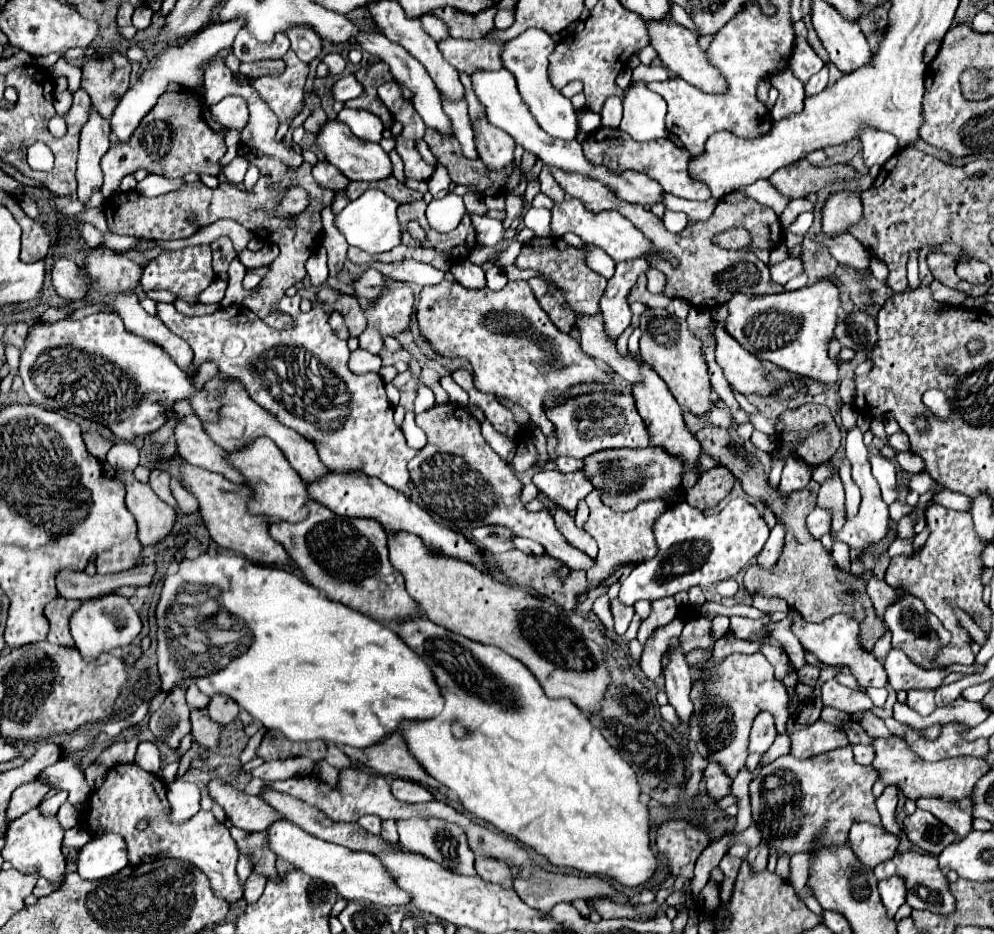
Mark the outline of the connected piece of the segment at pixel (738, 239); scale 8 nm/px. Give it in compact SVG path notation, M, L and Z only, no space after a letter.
M728 228L724 232L718 232L712 242L726 250L740 250L750 244L750 232L746 232L744 228Z

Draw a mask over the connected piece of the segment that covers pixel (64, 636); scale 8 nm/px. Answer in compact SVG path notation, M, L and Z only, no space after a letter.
M56 598L46 604L44 616L50 622L48 642L74 646L72 634L70 634L70 616L78 606L80 606L80 600L66 600L66 598Z

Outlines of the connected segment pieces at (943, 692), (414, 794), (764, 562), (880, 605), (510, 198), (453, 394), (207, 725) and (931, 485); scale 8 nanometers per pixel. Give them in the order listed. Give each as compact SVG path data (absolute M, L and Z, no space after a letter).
M964 676L962 680L958 680L958 682L954 682L954 684L944 684L944 686L940 686L940 688L936 690L936 706L946 706L946 704L954 702L954 700L960 696L962 688L964 688L964 686L972 686L972 684L976 684L976 680L972 680L972 676Z
M392 778L390 790L392 790L394 798L398 798L400 802L416 804L416 802L430 802L432 800L432 794L424 786L410 782L410 780L402 780L402 778Z
M776 524L774 530L770 532L768 542L764 544L762 552L758 554L758 564L762 568L772 568L772 564L776 564L776 560L780 558L782 542L784 542L784 526L782 524Z
M868 576L866 582L868 582L868 584L866 584L866 590L868 590L868 596L870 596L874 608L876 608L876 614L884 620L886 608L888 608L892 602L896 602L902 594L896 592L896 588L888 586L884 580L878 580L876 576Z
M506 194L506 212L508 212L508 218L504 220L506 226L510 226L510 222L520 216L524 210L524 202L520 196L514 196L514 194Z
M444 376L444 378L440 380L440 384L442 384L442 388L448 392L450 402L456 402L456 404L460 404L460 406L466 406L466 392L464 392L450 376Z
M192 708L192 734L200 746L208 750L216 748L220 744L220 732L220 724L210 720L204 708Z
M919 473L912 478L909 482L909 487L912 490L916 490L919 495L926 493L926 490L934 490L936 494L941 492L944 488L941 484L935 482L932 478L928 476L928 474Z

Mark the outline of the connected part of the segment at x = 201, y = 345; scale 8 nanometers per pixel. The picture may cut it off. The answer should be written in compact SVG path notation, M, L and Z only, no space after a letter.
M296 294L292 298L284 296L274 307L286 312L298 320L296 328L290 330L274 330L266 326L254 312L250 312L244 304L232 304L228 308L220 308L214 314L206 316L184 316L180 314L174 304L158 302L156 304L156 316L182 340L190 344L194 350L194 370L206 362L212 360L218 366L218 372L224 380L238 380L248 396L260 404L266 412L270 412L278 422L284 426L296 430L306 440L310 440L320 460L332 470L332 472L362 472L366 476L374 476L382 480L384 484L400 490L402 494L408 494L410 474L408 474L408 462L418 454L418 450L410 448L406 444L406 438L402 430L394 422L394 408L386 398L384 382L376 374L364 374L356 376L348 368L348 346L344 340L336 336L336 332L330 328L328 318L330 312L326 312L322 306L312 306L310 312L300 312L300 300L302 296Z

